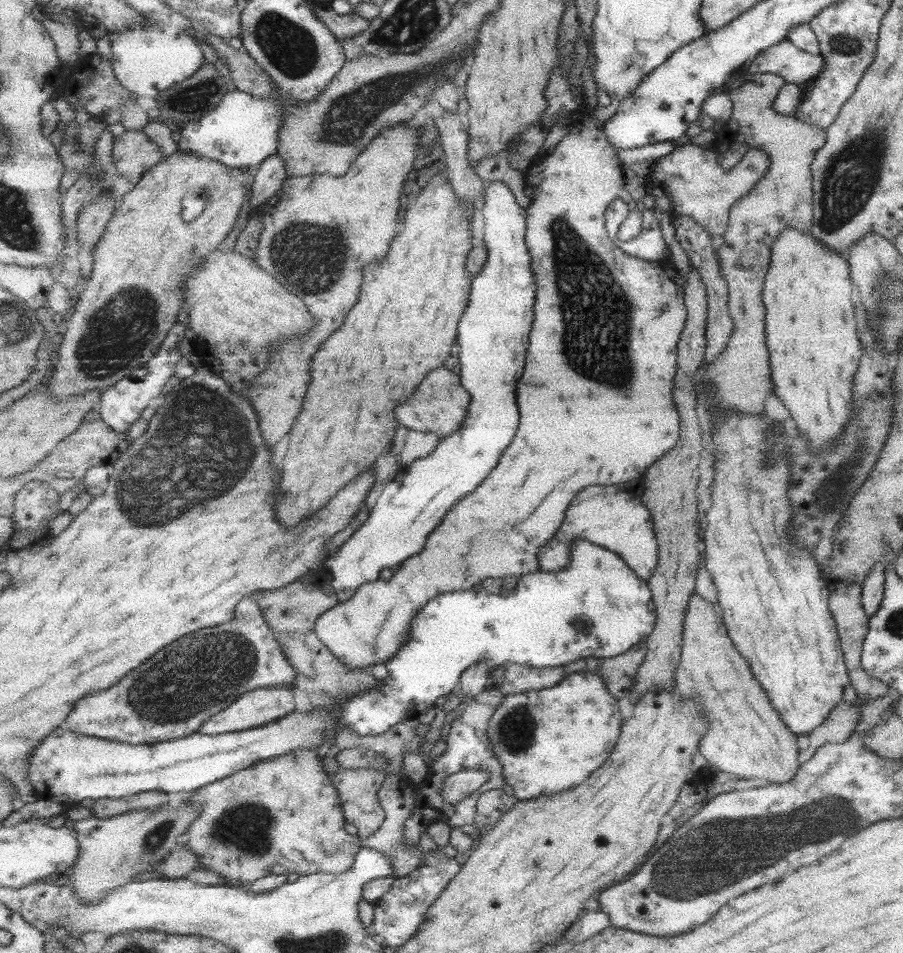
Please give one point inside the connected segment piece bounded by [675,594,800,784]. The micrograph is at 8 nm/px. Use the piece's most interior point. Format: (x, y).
(745, 736)

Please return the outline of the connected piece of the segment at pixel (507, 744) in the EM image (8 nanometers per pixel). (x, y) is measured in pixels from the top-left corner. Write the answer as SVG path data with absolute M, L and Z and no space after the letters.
M586 672L571 674L555 688L543 688L539 692L503 694L502 703L494 710L488 722L486 734L490 740L490 749L503 763L507 784L514 788L514 795L519 800L551 796L575 788L585 783L611 756L622 734L621 724L624 720L619 710L619 699L611 696L605 684L599 676Z

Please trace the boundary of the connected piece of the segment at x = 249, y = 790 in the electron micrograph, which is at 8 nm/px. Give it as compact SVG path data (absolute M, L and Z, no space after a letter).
M303 749L302 751L290 752L281 756L274 756L270 759L260 760L249 768L236 772L233 776L218 780L206 787L198 788L195 794L189 798L192 802L200 804L200 815L180 837L179 845L186 845L193 852L200 856L200 864L203 869L217 872L223 879L229 882L242 881L243 883L254 883L270 875L289 875L298 874L299 876L313 875L319 872L331 873L335 876L343 874L354 867L354 862L358 852L363 848L362 840L357 835L352 835L346 829L346 816L343 812L342 800L338 793L338 788L332 783L330 776L326 773L325 764L313 749Z

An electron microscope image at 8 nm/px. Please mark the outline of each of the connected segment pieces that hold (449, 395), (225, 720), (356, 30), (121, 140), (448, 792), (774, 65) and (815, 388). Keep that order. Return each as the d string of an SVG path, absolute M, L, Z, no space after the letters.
M437 368L430 372L427 380L423 380L423 388L418 388L419 392L415 398L407 400L407 404L399 406L399 422L411 430L419 430L425 433L437 433L443 438L455 435L467 419L467 413L471 405L471 393L462 385L462 376L455 374L453 370L447 368Z
M291 687L260 688L242 694L226 710L212 716L206 723L202 724L202 727L199 728L199 733L216 735L226 732L246 731L286 718L294 710L295 696L293 696L293 689Z
M313 5L313 8L340 41L355 38L371 26L370 20L362 18L356 12L341 15L337 14L331 7Z
M135 129L116 137L112 157L117 170L134 185L165 158L155 142Z
M472 768L450 774L442 786L442 795L445 802L459 804L471 793L479 790L490 777L490 772L482 768Z
M783 39L759 52L747 69L750 73L777 75L785 83L800 85L818 76L822 66L823 60L819 55L802 52L787 39Z
M784 228L771 245L770 261L760 297L764 306L764 336L769 352L772 393L789 411L788 422L807 439L808 448L814 450L822 450L835 437L839 437L853 413L851 382L861 356L861 346L857 342L853 306L849 300L850 281L845 256L824 246L808 231Z

